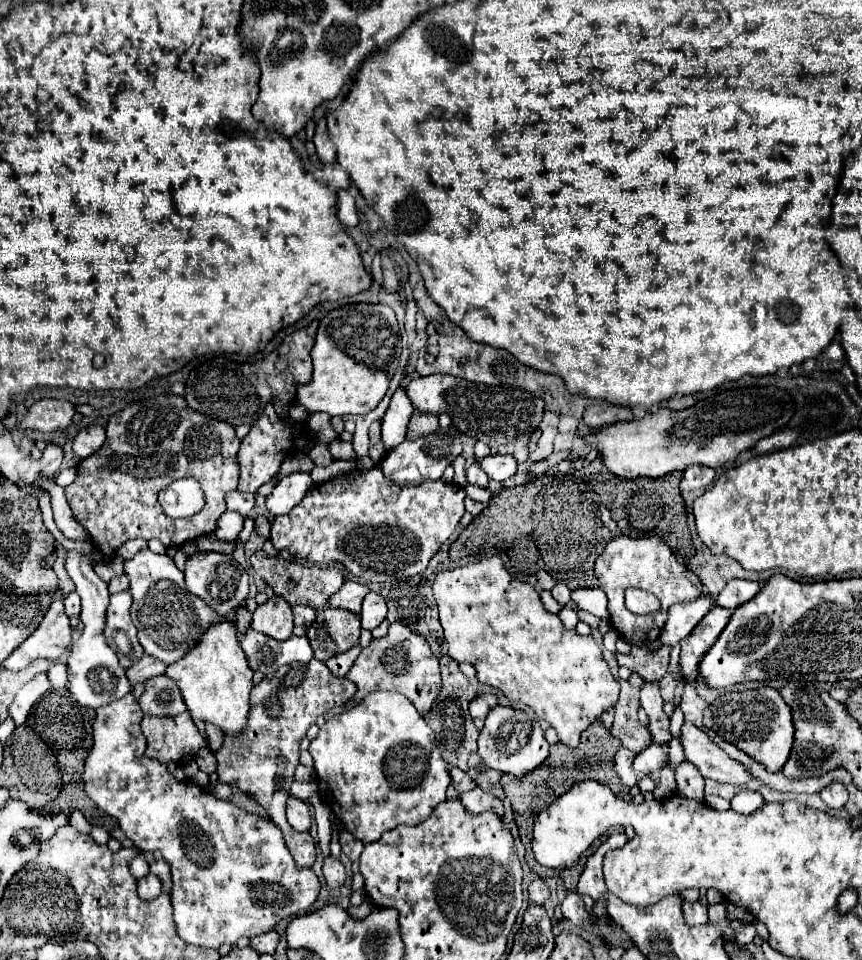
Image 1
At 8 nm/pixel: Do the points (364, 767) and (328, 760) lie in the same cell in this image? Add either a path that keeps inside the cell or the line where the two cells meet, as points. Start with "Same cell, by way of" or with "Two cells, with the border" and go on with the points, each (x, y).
Same cell, by way of (346, 755)

